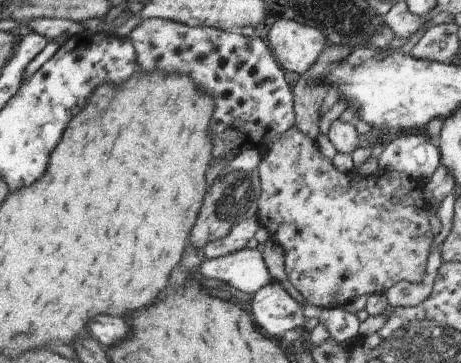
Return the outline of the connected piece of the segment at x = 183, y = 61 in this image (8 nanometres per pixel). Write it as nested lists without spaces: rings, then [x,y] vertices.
[[[168,18],[144,20],[128,38],[136,44],[140,70],[188,74],[202,92],[216,98],[218,108],[212,122],[216,158],[224,156],[228,150],[234,150],[236,158],[248,148],[256,148],[262,154],[298,124],[296,94],[286,82],[286,70],[264,40],[256,36],[248,38],[234,30],[192,28]]]

